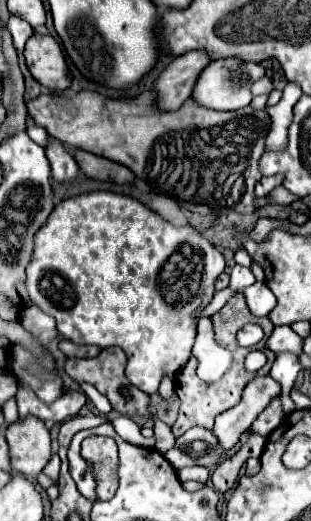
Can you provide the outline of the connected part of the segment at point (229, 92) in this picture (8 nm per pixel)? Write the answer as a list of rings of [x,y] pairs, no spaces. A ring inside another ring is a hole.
[[[226,57],[226,59],[216,59],[210,65],[206,65],[206,69],[202,69],[196,87],[194,87],[194,101],[198,105],[206,105],[208,109],[214,111],[236,111],[242,109],[246,105],[250,105],[252,101],[252,83],[262,79],[266,75],[266,69],[260,63],[252,63],[252,61],[238,61],[236,57]]]

